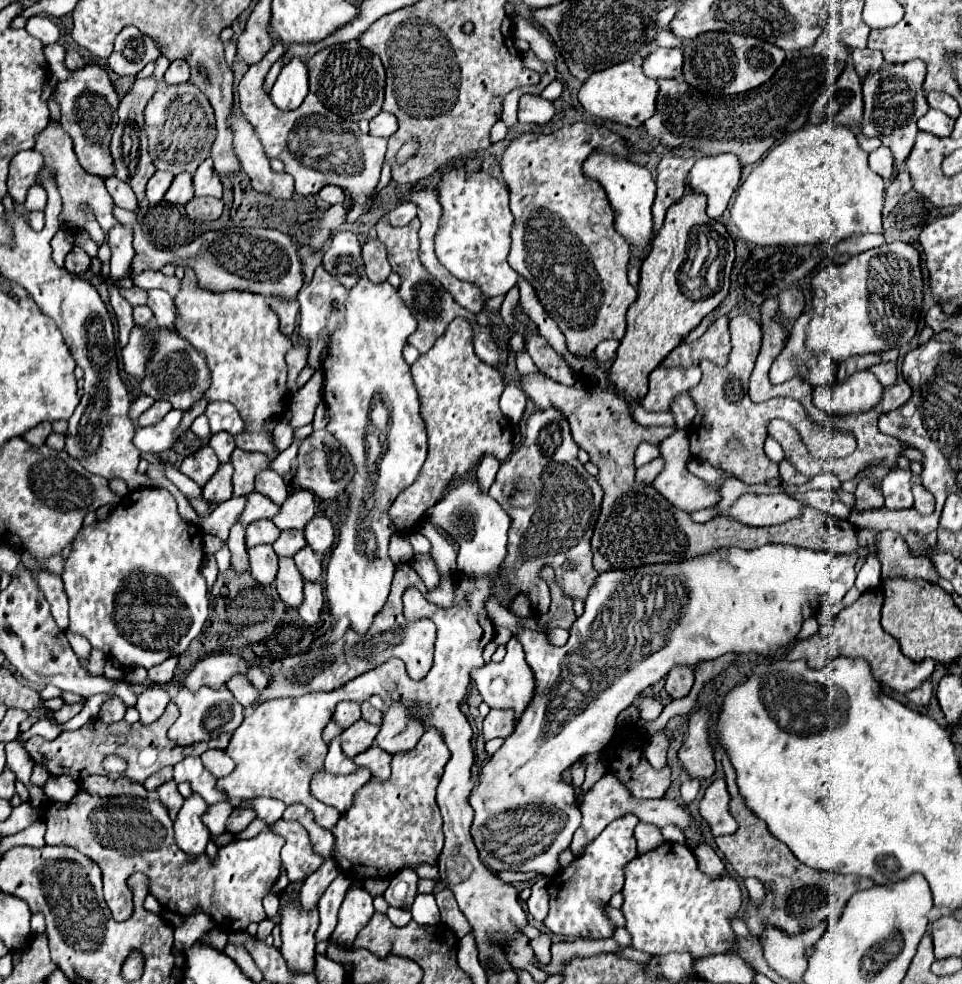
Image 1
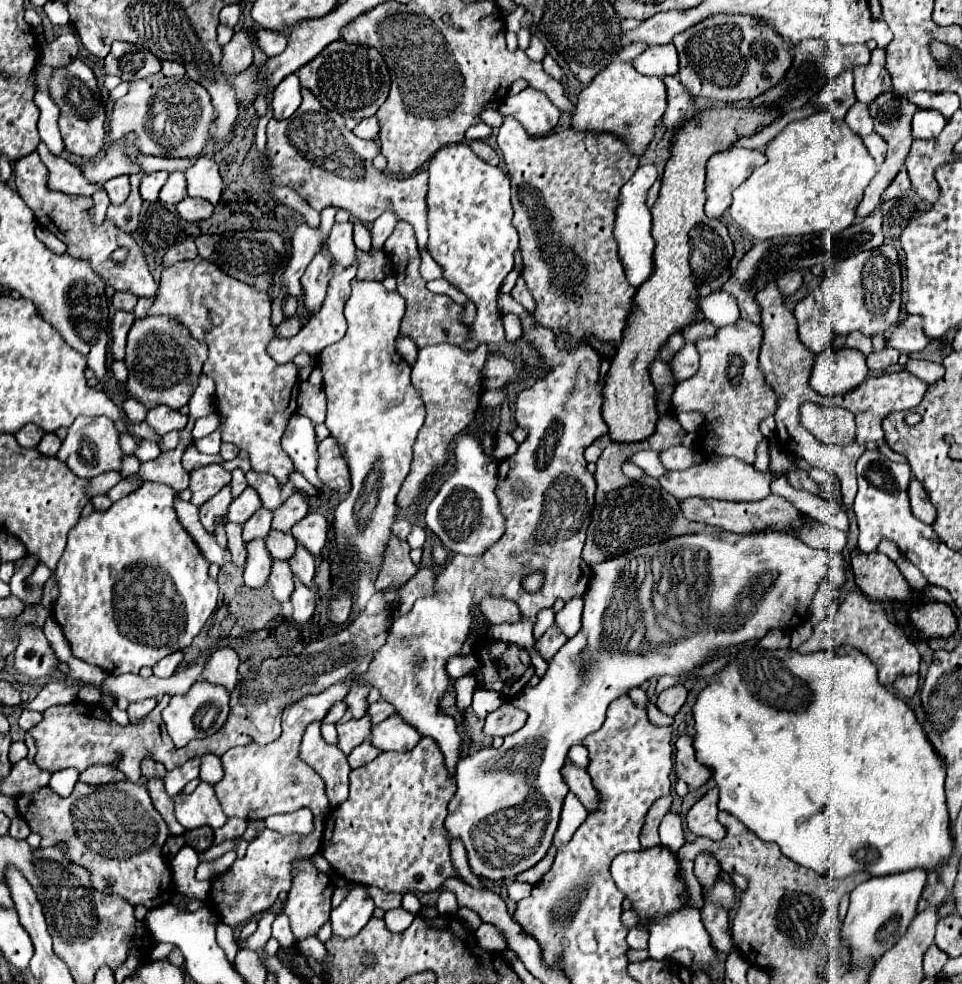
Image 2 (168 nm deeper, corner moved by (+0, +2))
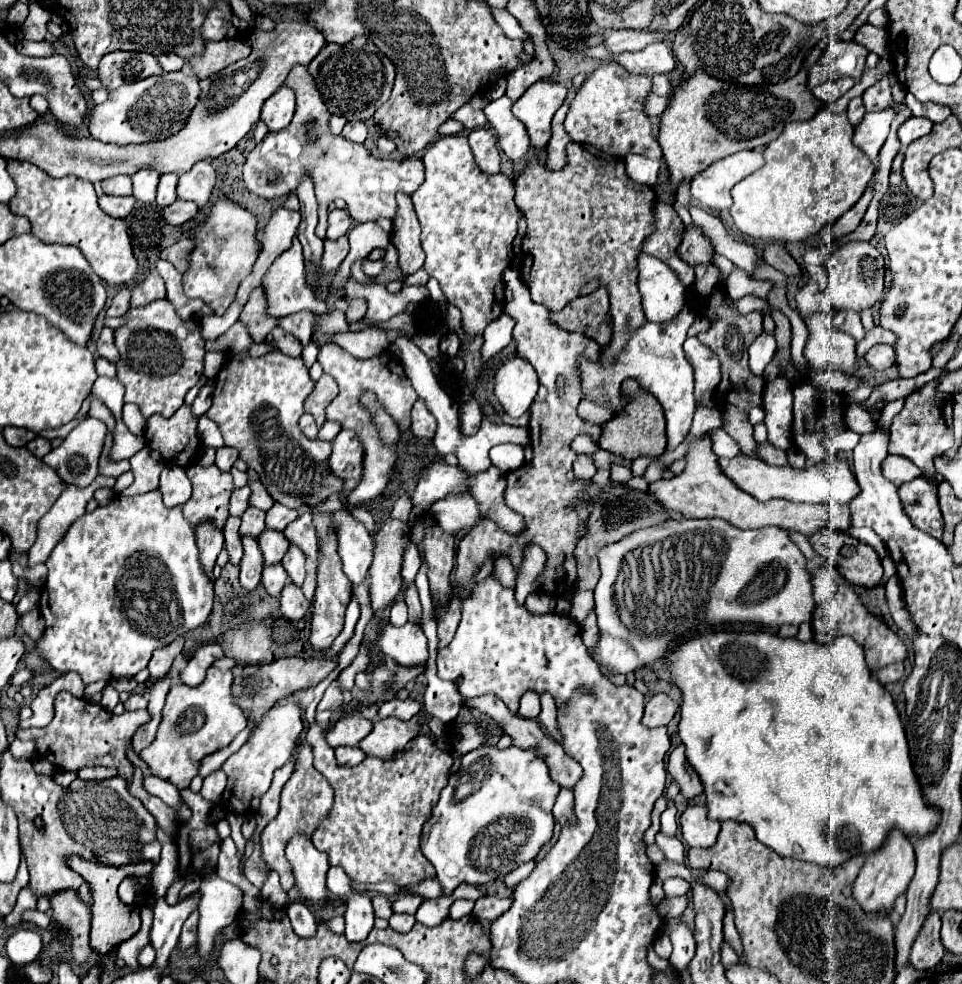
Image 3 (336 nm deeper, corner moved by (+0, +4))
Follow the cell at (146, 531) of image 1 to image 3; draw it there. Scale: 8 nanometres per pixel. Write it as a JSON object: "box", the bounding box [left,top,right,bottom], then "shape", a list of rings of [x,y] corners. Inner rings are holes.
{"box":[23,491,213,683],"shape":[[[159,491],[135,497],[115,495],[107,505],[85,513],[69,527],[65,539],[53,549],[45,565],[47,581],[41,589],[39,605],[45,631],[23,659],[33,677],[49,669],[59,673],[77,671],[83,683],[135,677],[147,667],[155,649],[203,625],[213,607],[213,583],[201,569],[195,531],[185,521],[181,507],[167,509],[163,505]]]}

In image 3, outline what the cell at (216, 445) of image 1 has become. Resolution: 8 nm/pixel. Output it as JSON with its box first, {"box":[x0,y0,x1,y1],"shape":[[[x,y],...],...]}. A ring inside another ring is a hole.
{"box":[215,447,239,471],"shape":[[[219,447],[219,449],[217,449],[215,465],[217,465],[221,471],[229,471],[237,459],[239,459],[239,453],[237,453],[235,449],[231,449],[231,447]]]}

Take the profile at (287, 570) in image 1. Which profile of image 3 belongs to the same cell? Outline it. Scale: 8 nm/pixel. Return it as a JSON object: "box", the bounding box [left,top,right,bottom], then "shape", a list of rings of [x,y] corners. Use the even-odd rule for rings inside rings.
{"box":[261,565,287,597],"shape":[[[267,565],[263,569],[263,577],[261,577],[261,585],[265,587],[265,591],[273,597],[277,597],[281,593],[281,589],[285,587],[287,583],[287,573],[285,569],[279,565]]]}

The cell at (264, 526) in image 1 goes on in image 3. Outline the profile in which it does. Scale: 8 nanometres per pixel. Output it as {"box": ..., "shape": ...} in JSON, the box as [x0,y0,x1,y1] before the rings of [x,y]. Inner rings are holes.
{"box":[239,507,265,537],"shape":[[[249,507],[249,509],[241,515],[239,533],[241,533],[241,535],[257,537],[257,535],[263,533],[263,529],[265,529],[265,511],[255,509],[255,507]]]}

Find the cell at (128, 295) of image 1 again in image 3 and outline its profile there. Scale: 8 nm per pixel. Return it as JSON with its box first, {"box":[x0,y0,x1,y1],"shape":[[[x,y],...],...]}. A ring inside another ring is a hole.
{"box":[107,289,131,317],"shape":[[[121,289],[111,301],[111,305],[107,309],[107,317],[121,317],[121,315],[125,315],[127,309],[129,309],[129,297],[131,297],[131,291],[129,289]]]}

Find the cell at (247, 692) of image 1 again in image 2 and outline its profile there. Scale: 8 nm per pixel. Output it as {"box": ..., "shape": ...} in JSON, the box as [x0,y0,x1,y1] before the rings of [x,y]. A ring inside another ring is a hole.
{"box":[203,649,239,691],"shape":[[[217,649],[209,659],[203,671],[203,677],[213,685],[223,685],[227,691],[237,687],[239,679],[239,657],[233,649]]]}

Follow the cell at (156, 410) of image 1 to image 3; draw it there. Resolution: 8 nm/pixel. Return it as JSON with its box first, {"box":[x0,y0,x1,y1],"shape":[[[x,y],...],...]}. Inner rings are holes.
{"box":[145,405,201,467],"shape":[[[183,405],[169,419],[161,415],[149,417],[145,439],[147,445],[153,447],[153,451],[161,451],[165,463],[177,467],[189,467],[189,463],[195,455],[199,455],[201,449],[197,435],[197,417],[191,413],[189,405]]]}

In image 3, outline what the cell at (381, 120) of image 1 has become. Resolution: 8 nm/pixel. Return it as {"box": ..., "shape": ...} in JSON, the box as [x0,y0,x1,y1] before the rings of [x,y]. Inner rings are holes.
{"box":[341,121,367,143],"shape":[[[349,121],[345,127],[343,127],[343,133],[341,133],[345,139],[351,139],[355,143],[363,143],[367,139],[367,125],[363,121]]]}

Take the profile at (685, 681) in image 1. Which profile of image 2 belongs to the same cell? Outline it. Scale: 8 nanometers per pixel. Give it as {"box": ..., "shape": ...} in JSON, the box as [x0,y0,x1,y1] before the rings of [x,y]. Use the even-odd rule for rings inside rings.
{"box":[657,683,687,715],"shape":[[[677,683],[677,685],[665,689],[665,691],[659,695],[657,707],[659,707],[663,713],[667,713],[667,715],[675,715],[675,713],[683,707],[685,699],[687,699],[687,689]]]}

